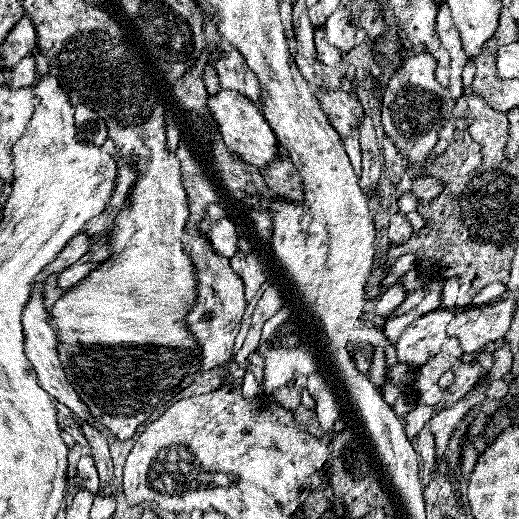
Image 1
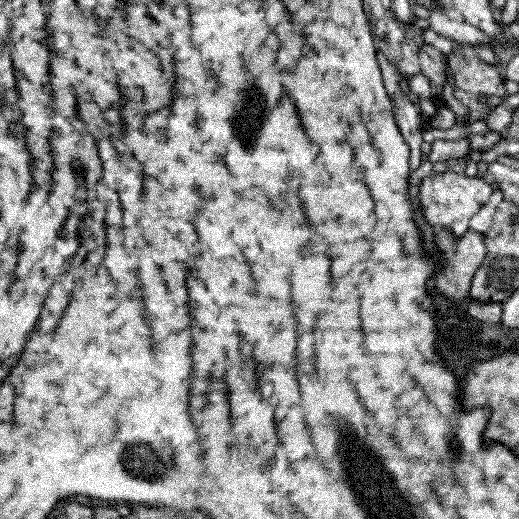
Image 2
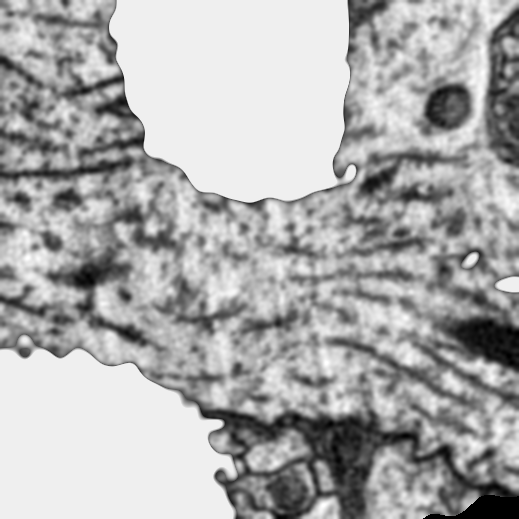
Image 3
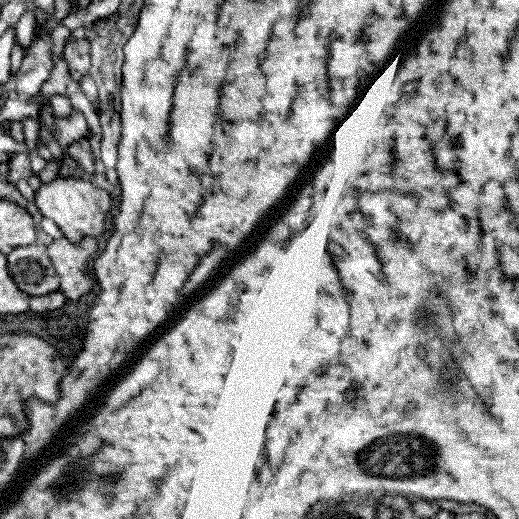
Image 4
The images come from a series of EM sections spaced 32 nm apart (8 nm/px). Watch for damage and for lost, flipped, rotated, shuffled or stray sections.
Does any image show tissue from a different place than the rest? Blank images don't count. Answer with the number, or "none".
1

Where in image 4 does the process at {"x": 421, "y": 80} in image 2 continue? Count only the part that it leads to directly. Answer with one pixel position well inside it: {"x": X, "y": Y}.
{"x": 88, "y": 88}

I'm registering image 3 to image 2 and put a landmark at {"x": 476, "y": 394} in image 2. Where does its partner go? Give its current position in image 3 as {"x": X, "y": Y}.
{"x": 403, "y": 447}

